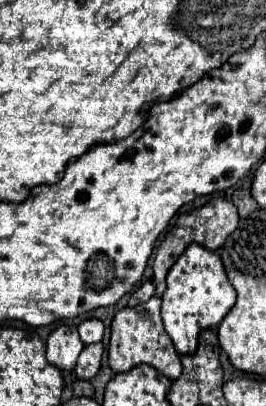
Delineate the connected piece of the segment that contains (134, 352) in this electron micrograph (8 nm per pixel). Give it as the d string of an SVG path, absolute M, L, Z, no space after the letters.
M153 296L151 300L135 308L127 306L115 314L109 340L109 366L113 372L127 372L139 364L149 364L171 380L175 380L181 374L181 358L161 324L159 308L161 308L161 298Z

